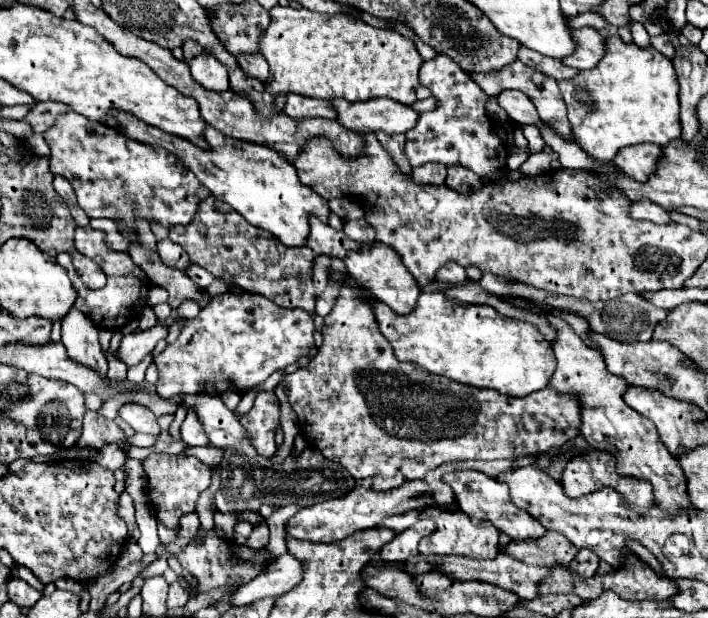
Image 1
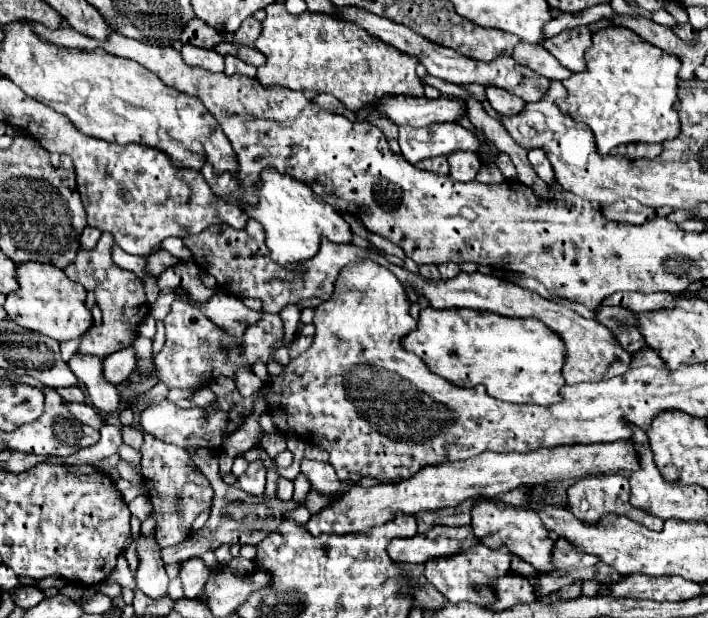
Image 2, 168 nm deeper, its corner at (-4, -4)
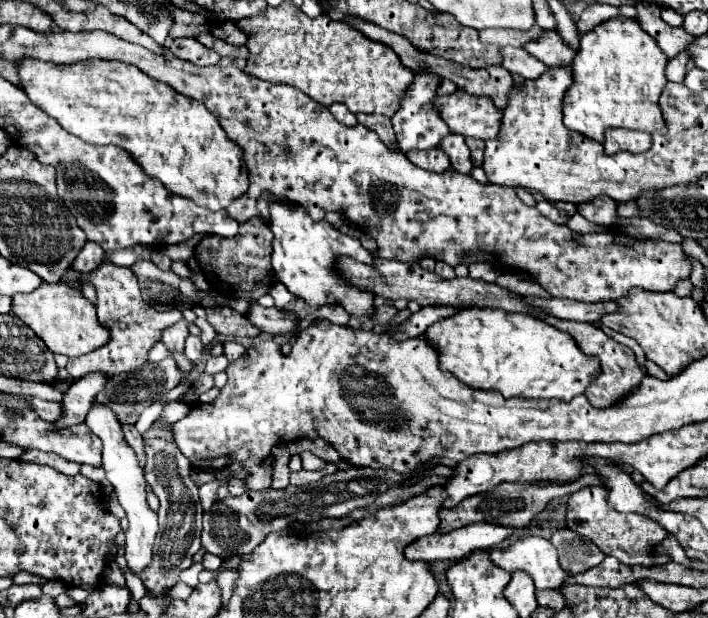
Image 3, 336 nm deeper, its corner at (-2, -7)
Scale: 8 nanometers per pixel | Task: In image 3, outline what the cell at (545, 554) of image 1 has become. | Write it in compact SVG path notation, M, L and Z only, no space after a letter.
M562 528L562 546L558 546L558 556L560 566L570 574L590 570L604 560L604 552L596 548L590 538L584 538L570 528Z

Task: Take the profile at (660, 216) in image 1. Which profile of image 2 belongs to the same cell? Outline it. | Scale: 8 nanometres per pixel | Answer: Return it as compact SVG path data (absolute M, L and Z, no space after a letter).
M624 199L624 201L616 201L612 205L600 205L604 217L608 217L608 221L624 221L624 223L634 223L634 225L642 225L648 219L654 219L654 209L640 205L638 201L632 199Z

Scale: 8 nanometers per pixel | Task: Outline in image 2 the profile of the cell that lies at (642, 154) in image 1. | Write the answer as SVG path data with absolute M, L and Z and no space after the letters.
M620 145L620 149L612 149L612 155L624 155L630 159L658 157L660 153L662 153L662 145Z

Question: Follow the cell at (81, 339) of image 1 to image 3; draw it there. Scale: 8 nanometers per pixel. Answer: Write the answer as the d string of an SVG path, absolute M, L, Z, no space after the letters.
M94 402L92 408L88 410L86 416L86 426L100 436L100 440L104 442L104 450L102 450L102 468L106 470L106 478L110 480L110 484L116 490L116 496L122 504L122 508L126 510L128 516L128 532L126 532L126 560L128 560L128 568L134 574L142 574L146 570L146 566L152 562L152 546L154 546L154 538L158 532L158 518L156 512L148 506L146 502L146 480L144 480L144 472L142 466L138 462L136 452L128 446L122 428L120 428L120 420L116 418L112 408L106 408L100 402Z

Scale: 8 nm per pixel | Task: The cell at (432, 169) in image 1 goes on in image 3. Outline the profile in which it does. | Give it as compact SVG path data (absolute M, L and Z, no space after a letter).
M438 148L438 152L408 152L408 160L430 172L446 172L450 168L448 156Z

